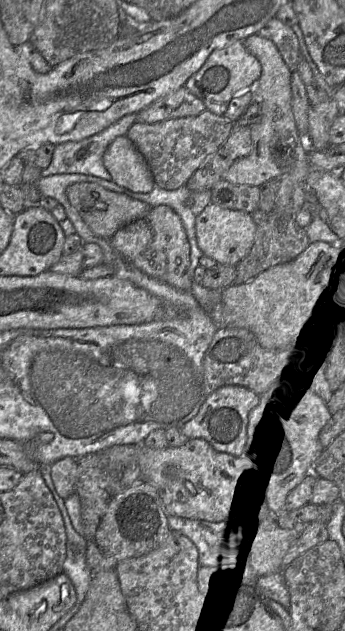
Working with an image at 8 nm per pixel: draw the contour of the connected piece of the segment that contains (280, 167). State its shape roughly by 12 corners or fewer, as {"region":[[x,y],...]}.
{"region":[[244,41],[261,63],[252,151],[223,180],[258,186],[300,162],[292,71],[275,43]]}

